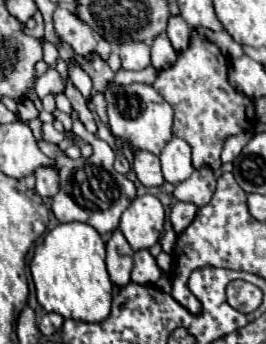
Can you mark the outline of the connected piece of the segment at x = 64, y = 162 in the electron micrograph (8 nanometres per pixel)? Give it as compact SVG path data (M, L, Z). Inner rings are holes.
M71 111L71 119L73 119L73 131L77 137L85 139L91 147L93 147L93 155L89 159L69 159L65 157L63 151L57 149L57 145L51 145L47 141L37 141L39 149L55 159L55 165L59 167L59 177L61 177L61 187L59 193L53 197L53 213L61 223L71 223L71 221L81 221L87 223L91 227L95 227L101 235L103 233L111 233L119 227L121 221L121 213L129 207L129 203L135 199L137 195L137 187L133 181L129 181L125 175L117 173L113 169L113 161L115 161L115 153L113 149L97 139L95 135L87 133L87 129L83 127L83 123L77 117L77 111Z

